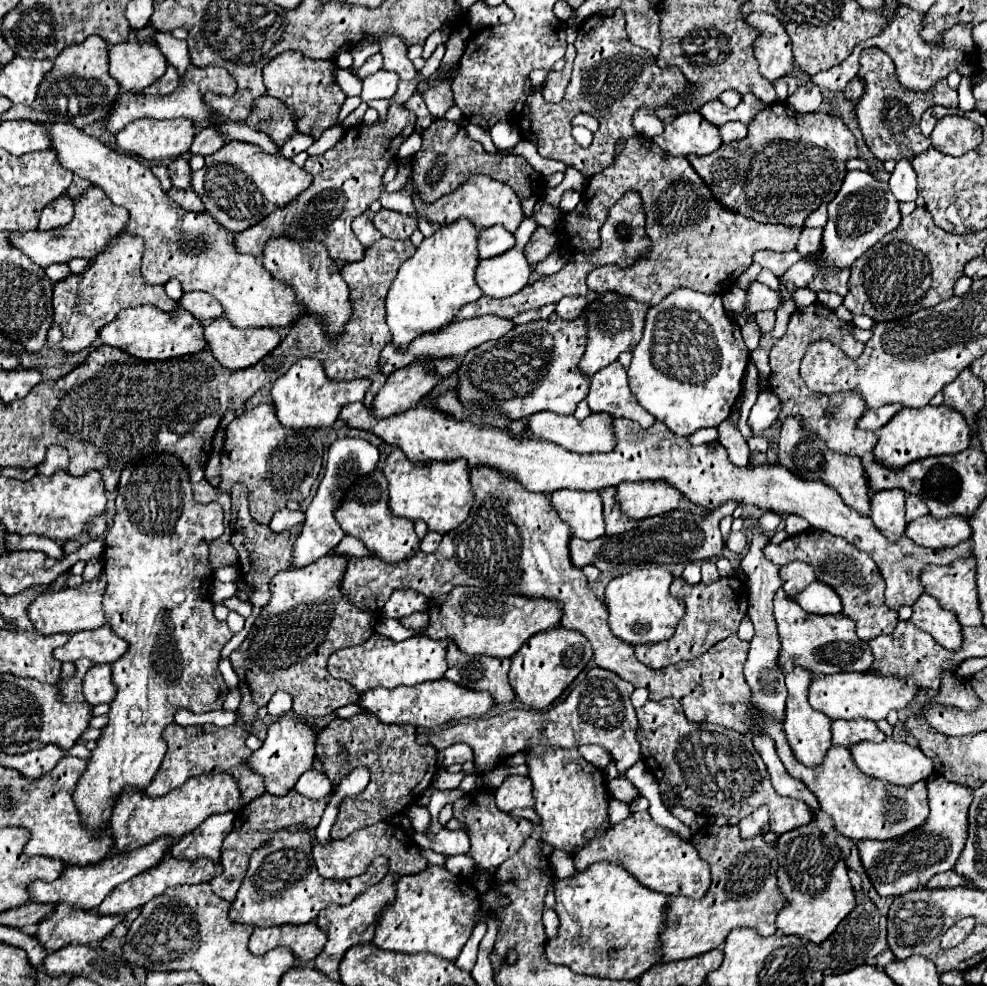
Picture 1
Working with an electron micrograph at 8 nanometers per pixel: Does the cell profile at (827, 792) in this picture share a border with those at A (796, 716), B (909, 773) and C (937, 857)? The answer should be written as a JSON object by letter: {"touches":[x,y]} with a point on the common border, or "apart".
{"A":{"touches":[795,754]},"B":{"touches":[879,778]},"C":{"touches":[910,829]}}

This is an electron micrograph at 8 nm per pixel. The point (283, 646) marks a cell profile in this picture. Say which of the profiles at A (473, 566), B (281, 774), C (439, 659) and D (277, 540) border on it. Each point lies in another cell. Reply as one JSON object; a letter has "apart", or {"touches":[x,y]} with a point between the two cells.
{"A":{"touches":[348,595]},"B":{"touches":[299,717]},"C":{"touches":[340,679]},"D":{"touches":[270,588]}}

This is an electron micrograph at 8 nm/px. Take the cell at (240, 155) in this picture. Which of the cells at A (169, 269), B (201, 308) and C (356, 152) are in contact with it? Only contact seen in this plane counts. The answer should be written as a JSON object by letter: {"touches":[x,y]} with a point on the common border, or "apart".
{"A":{"touches":[219,222]},"B":"apart","C":{"touches":[285,204]}}

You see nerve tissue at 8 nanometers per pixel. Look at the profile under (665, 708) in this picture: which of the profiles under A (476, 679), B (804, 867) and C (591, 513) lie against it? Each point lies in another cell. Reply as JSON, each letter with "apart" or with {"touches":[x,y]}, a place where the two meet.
{"A":"apart","B":{"touches":[796,827]},"C":"apart"}

